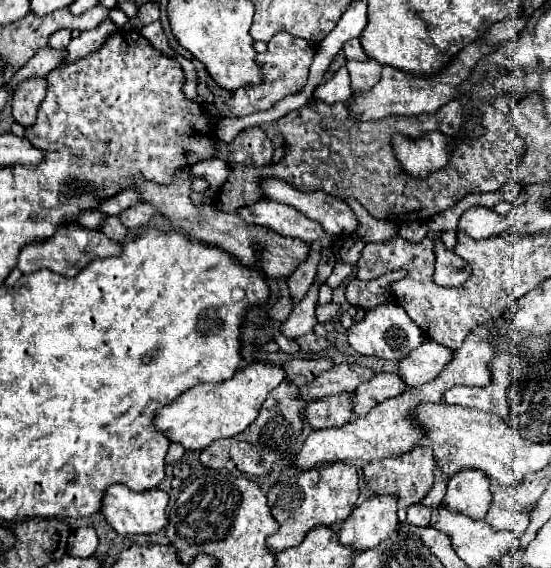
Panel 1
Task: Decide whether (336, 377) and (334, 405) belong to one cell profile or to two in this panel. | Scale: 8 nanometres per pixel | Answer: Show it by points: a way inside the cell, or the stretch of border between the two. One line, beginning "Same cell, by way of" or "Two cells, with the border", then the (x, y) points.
Two cells, with the border (308, 403), (312, 401), (322, 400), (323, 398), (328, 398), (329, 396), (336, 396), (337, 394), (342, 394), (345, 392), (350, 393)

